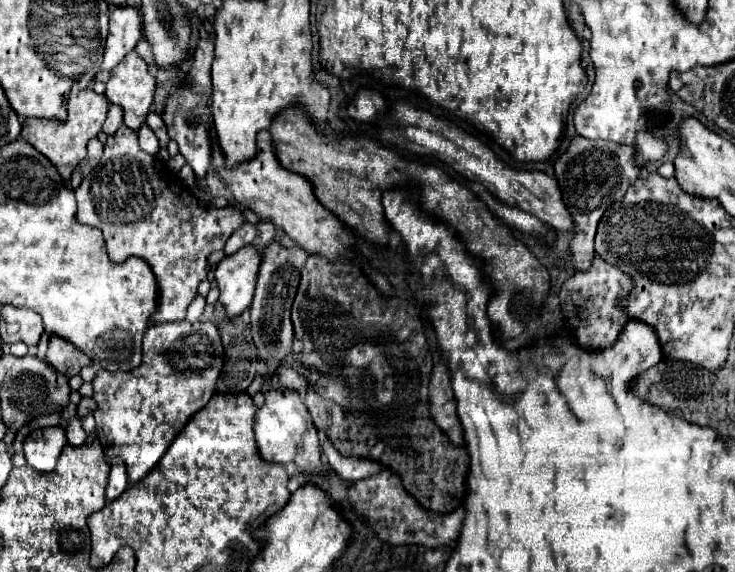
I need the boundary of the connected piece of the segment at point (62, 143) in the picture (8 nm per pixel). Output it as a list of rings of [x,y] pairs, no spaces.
[[[72,86],[70,90],[70,100],[68,100],[68,118],[64,122],[48,122],[38,120],[38,118],[26,118],[22,124],[22,140],[32,144],[38,152],[42,152],[64,176],[64,180],[70,180],[70,174],[74,166],[86,156],[86,144],[90,138],[94,138],[106,118],[108,112],[108,100],[102,94],[96,94],[94,90],[86,88],[82,90],[80,86]]]

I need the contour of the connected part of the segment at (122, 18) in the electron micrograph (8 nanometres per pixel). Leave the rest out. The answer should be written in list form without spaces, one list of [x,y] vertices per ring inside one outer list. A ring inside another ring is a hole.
[[[114,8],[110,12],[110,34],[104,48],[102,70],[112,70],[142,36],[142,16],[138,8]]]

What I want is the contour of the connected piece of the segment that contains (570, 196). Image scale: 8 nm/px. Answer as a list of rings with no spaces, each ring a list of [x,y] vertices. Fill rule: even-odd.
[[[574,136],[568,150],[556,160],[554,172],[562,190],[562,198],[576,222],[576,236],[570,242],[574,252],[572,268],[588,270],[594,256],[594,236],[600,218],[616,200],[624,198],[624,192],[642,174],[642,168],[636,164],[636,150],[632,146],[620,146],[608,140],[588,140]]]

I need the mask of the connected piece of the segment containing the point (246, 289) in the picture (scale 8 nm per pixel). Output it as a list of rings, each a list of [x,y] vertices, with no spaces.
[[[240,248],[240,252],[226,256],[216,266],[214,276],[216,276],[218,288],[220,288],[220,302],[226,306],[228,316],[240,316],[252,304],[258,266],[260,266],[260,252],[256,252],[256,248]]]

